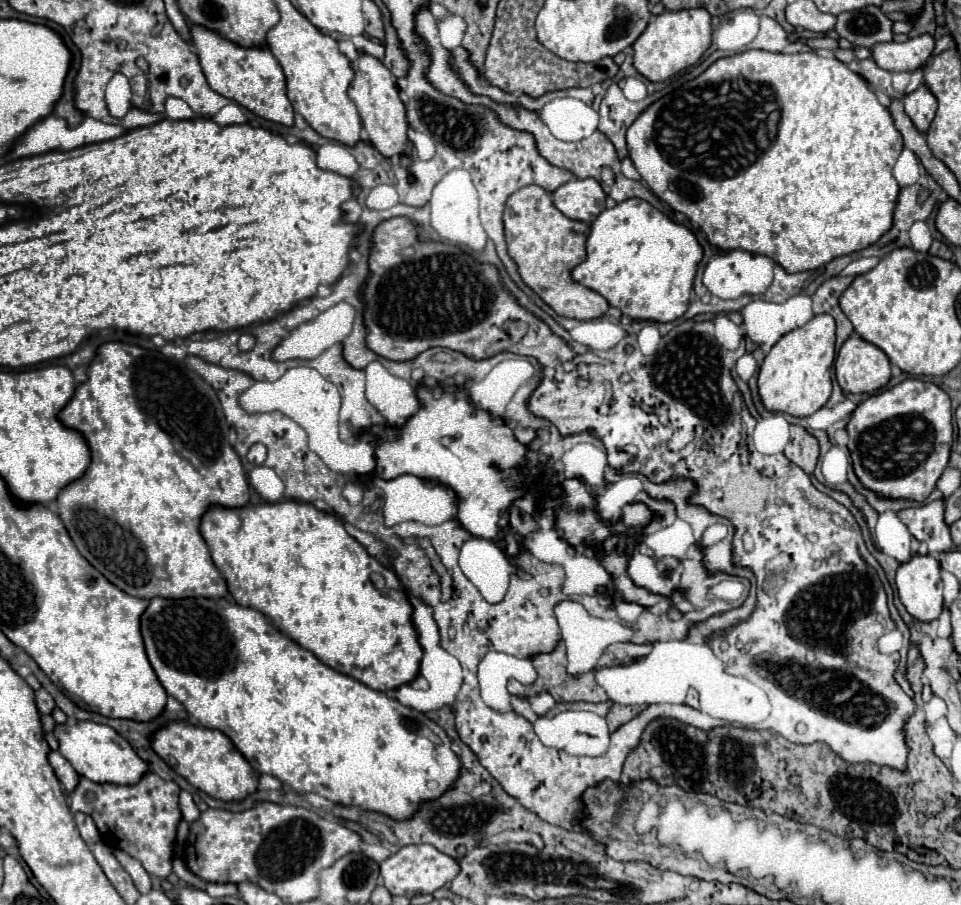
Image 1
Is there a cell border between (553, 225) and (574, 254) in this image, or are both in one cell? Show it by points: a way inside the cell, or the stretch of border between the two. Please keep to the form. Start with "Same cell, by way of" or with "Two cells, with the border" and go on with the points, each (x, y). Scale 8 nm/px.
Same cell, by way of (550, 250)

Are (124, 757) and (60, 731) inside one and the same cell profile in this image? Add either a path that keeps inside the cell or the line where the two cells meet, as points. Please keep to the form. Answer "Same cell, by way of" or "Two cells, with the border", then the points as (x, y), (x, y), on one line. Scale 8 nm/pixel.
Same cell, by way of (93, 751), (73, 746)

